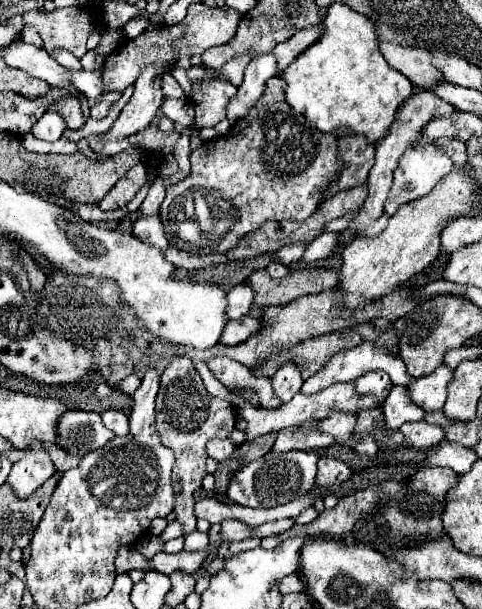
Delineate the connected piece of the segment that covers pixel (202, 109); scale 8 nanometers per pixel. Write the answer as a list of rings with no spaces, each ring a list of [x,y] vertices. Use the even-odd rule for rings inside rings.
[[[217,79],[193,83],[189,103],[195,109],[195,127],[215,127],[225,119],[227,103],[235,97],[237,87],[231,83],[221,83]]]

